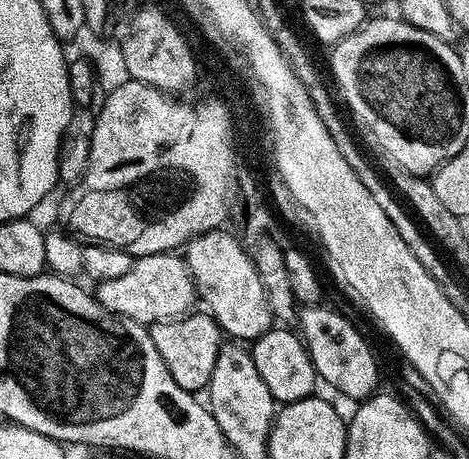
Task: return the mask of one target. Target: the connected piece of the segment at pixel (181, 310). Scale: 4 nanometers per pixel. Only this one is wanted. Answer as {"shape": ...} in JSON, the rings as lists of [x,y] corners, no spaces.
{"shape":[[[173,252],[139,256],[123,276],[97,284],[94,296],[109,312],[147,325],[185,316],[198,299],[185,260]]]}

